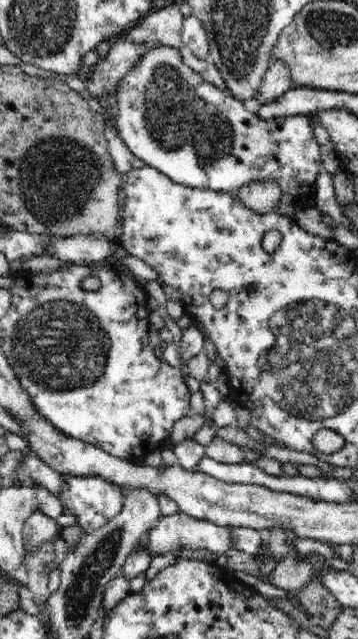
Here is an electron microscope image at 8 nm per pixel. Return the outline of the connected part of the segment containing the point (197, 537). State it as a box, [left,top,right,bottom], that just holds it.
[139,513,233,557]

